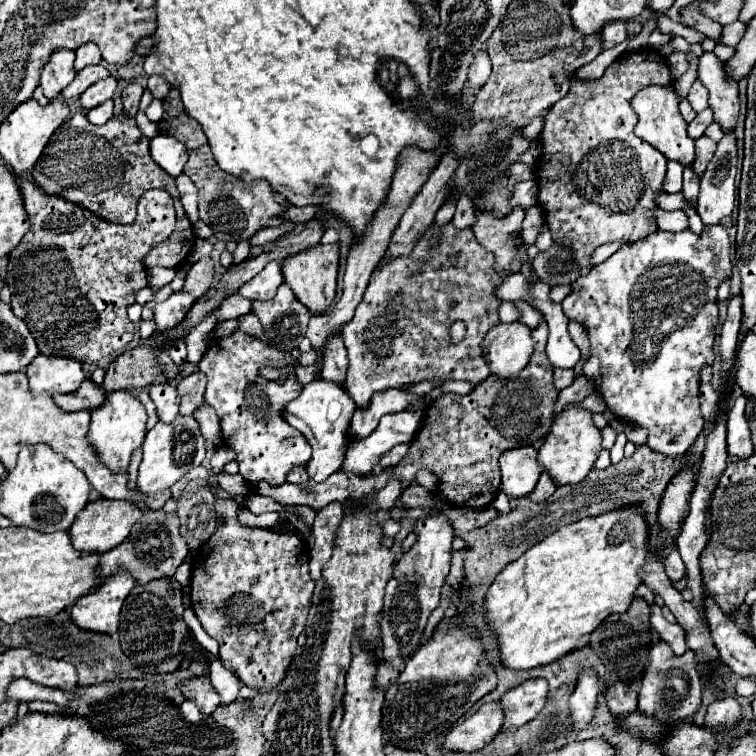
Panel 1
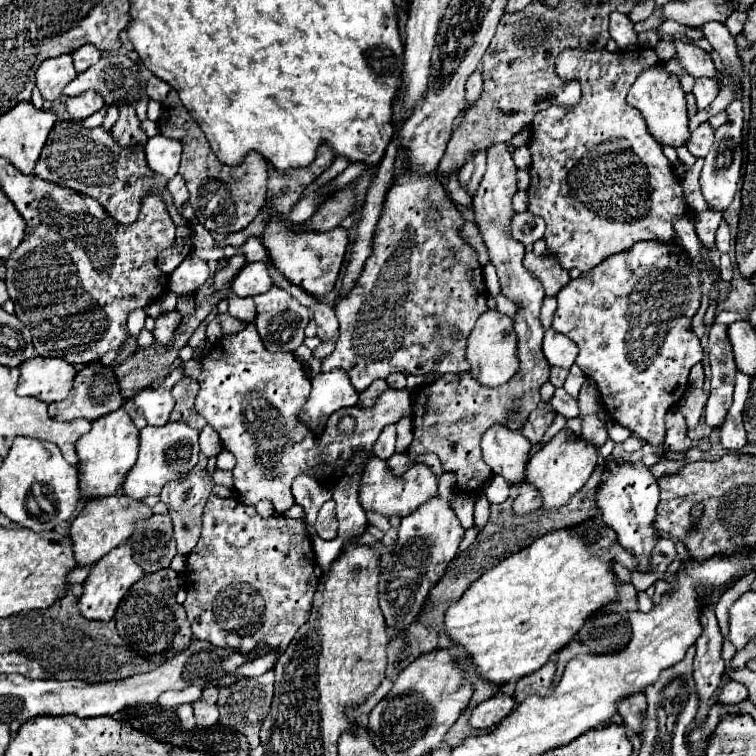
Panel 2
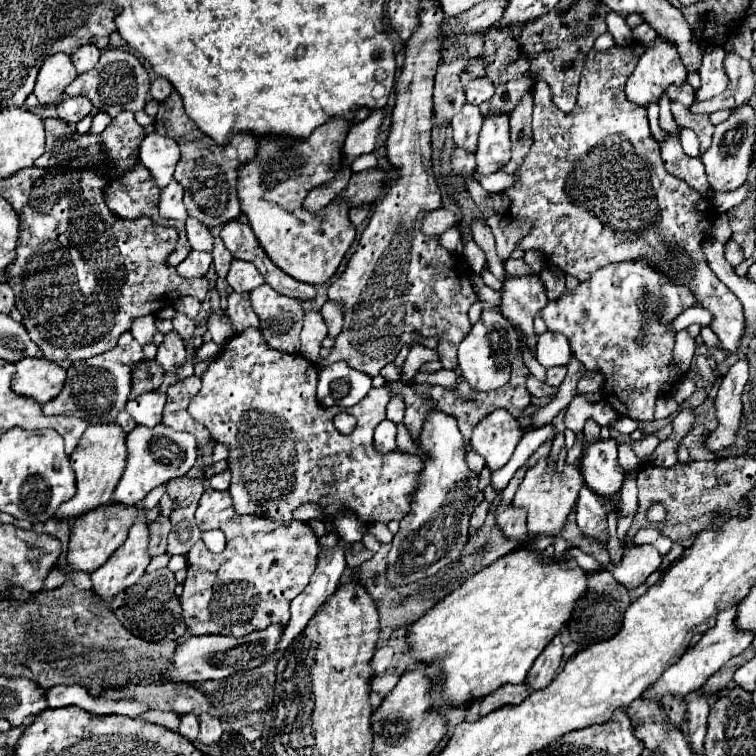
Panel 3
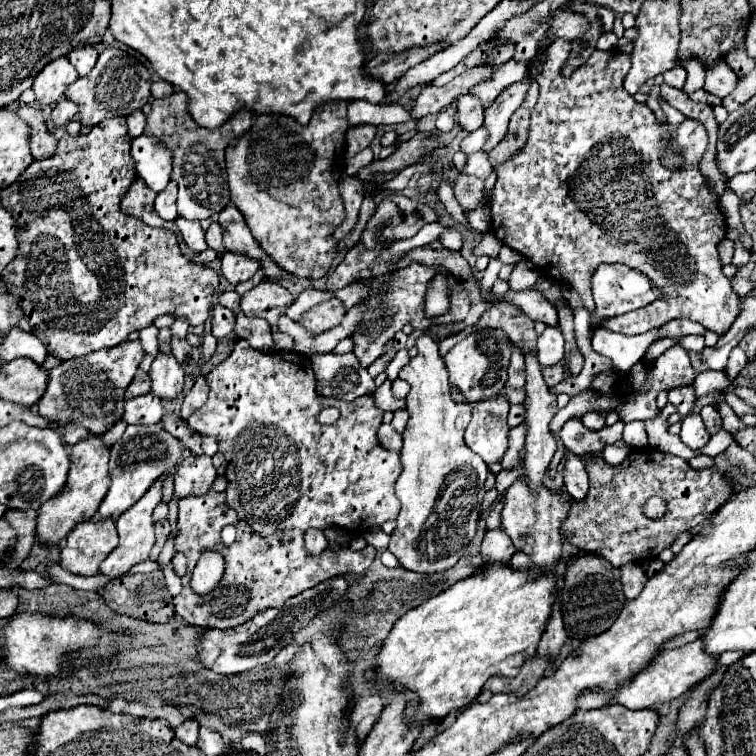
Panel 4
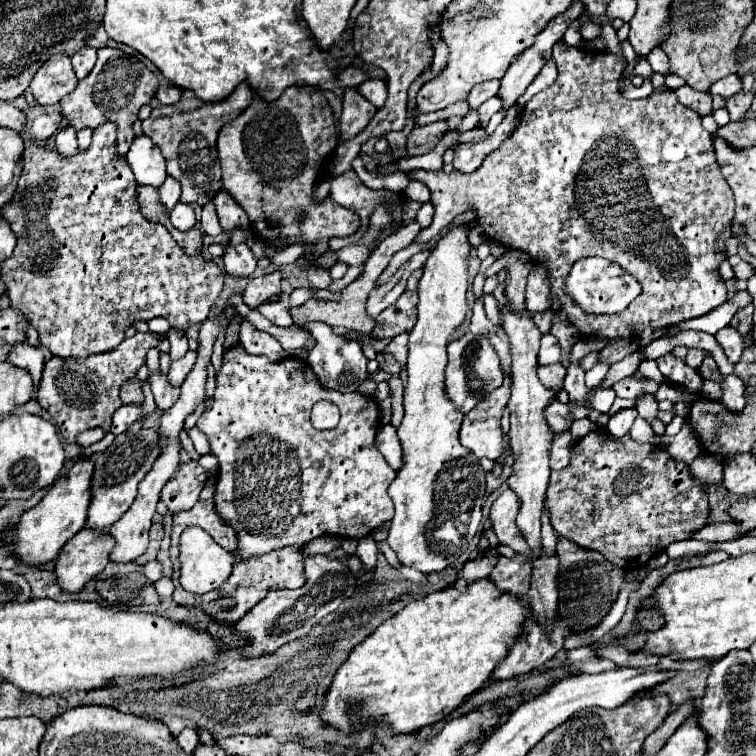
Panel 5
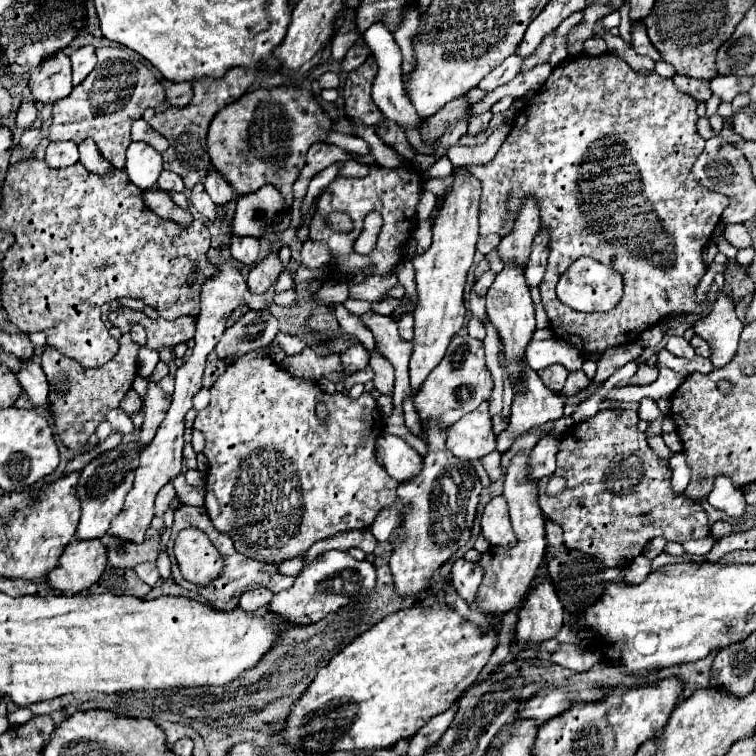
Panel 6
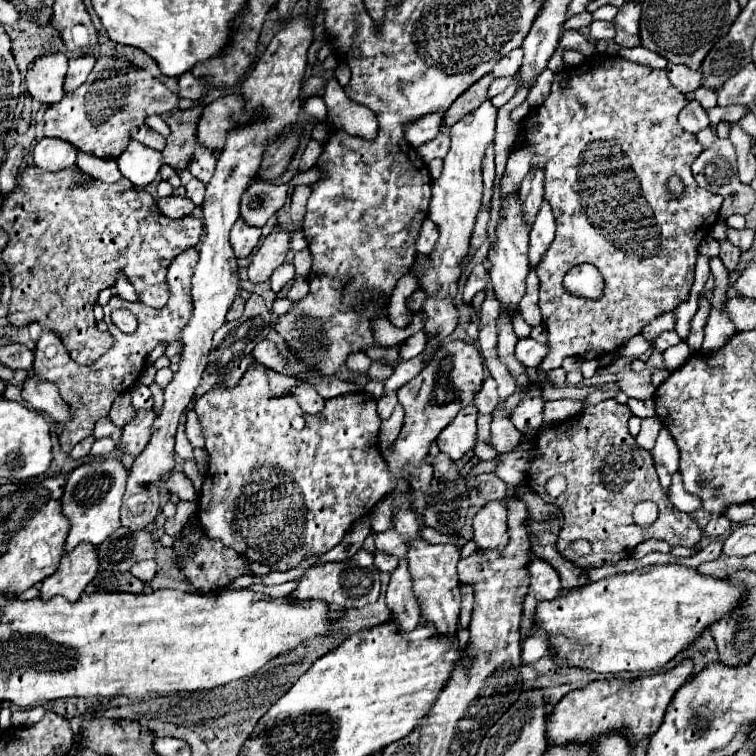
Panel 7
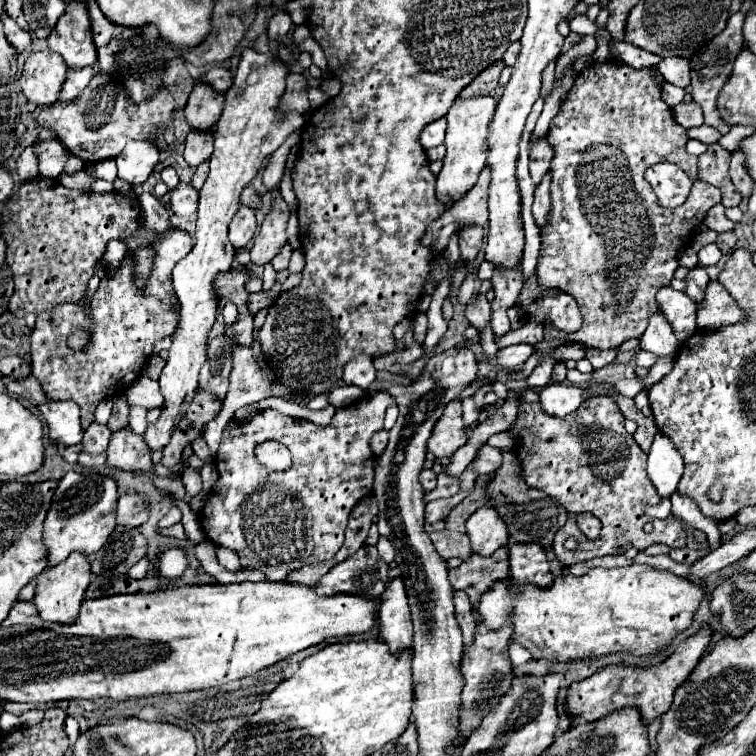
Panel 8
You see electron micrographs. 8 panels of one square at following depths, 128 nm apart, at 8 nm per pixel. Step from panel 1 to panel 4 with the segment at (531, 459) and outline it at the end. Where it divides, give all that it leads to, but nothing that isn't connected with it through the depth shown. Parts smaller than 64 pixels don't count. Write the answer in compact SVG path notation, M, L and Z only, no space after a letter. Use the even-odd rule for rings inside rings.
M504 398L484 400L472 406L472 420L466 428L466 444L476 452L486 464L502 462L508 450L508 408Z

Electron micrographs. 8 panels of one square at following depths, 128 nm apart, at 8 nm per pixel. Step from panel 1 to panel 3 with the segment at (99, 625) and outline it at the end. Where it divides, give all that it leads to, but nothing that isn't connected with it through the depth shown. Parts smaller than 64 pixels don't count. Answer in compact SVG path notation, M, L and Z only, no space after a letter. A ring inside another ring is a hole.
M144 510L130 528L128 540L106 560L104 566L92 572L92 592L102 600L110 602L118 592L132 586L142 578L150 556L146 556L148 534L144 522Z

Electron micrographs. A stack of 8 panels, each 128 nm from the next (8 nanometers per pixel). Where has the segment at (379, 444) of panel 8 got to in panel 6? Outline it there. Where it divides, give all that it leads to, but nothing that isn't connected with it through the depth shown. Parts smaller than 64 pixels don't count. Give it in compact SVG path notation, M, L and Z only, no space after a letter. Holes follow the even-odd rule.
M366 312L360 316L362 324L374 334L376 346L380 354L394 366L396 370L396 382L394 382L394 408L402 410L402 400L404 396L410 394L410 384L408 384L408 360L410 360L410 350L412 342L404 342L398 336L398 326L392 318L380 316L374 312Z

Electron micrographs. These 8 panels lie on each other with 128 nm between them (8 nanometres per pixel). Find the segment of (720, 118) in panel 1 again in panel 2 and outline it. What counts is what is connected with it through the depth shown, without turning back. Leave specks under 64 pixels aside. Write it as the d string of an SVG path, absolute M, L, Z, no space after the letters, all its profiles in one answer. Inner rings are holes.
M672 40L672 42L678 48L676 58L682 62L682 66L684 66L684 70L688 74L692 74L694 78L702 78L702 76L716 78L718 80L718 86L722 86L722 76L716 72L714 64L712 64L712 58L710 58L710 54L706 50L696 48L692 44L684 44L680 40Z

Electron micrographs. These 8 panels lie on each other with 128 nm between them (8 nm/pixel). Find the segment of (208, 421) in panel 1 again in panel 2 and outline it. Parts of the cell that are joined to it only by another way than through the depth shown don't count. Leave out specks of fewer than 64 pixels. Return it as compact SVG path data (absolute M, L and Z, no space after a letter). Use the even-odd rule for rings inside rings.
M204 426L202 432L200 432L200 450L202 454L206 454L208 458L210 456L218 456L222 452L222 442L218 438L218 432L212 428L212 426Z

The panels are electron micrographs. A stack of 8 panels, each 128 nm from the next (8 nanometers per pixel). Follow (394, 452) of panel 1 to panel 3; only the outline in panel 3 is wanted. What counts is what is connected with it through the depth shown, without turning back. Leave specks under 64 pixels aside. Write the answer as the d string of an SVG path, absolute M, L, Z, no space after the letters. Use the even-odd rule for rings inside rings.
M420 344L412 346L404 366L402 366L402 376L404 376L404 384L410 384L414 374L420 370L420 366L424 362L432 362L432 360L438 360L438 352L436 350L430 350L430 348L424 348ZM394 396L392 400L390 400L390 404L388 404L388 410L386 410L386 416L388 416L388 420L394 420L394 424L400 424L400 422L404 422L404 400L402 400L402 396Z

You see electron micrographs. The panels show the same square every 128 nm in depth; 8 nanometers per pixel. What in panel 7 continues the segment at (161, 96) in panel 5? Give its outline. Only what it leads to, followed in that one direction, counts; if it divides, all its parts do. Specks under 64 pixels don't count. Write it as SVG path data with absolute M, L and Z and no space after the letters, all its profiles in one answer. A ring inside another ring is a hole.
M186 72L178 80L178 94L180 94L180 98L198 100L200 96L206 94L206 86L202 86L202 82L198 82L198 78L194 78L190 72Z

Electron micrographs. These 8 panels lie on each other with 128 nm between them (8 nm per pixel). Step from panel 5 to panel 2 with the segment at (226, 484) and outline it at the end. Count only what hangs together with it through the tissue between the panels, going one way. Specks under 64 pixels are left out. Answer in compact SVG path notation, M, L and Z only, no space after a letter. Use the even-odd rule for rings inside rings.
M248 324L234 336L218 340L200 364L202 374L198 376L200 392L196 396L196 410L220 434L224 448L236 456L232 472L238 498L240 492L258 492L256 502L258 498L268 498L276 512L292 508L294 496L290 484L298 474L314 476L324 484L338 482L342 470L346 470L358 450L372 450L376 436L386 424L412 414L414 392L408 388L388 388L368 410L358 406L338 410L328 420L326 432L314 436L306 424L298 422L300 408L310 394L306 370L302 370L302 364L290 352L268 352L254 324ZM344 416L356 420L356 428L350 434L338 432L338 422ZM370 458L366 464L366 470L362 474L362 486L360 486L360 502L366 512L376 510L382 516L390 514L400 514L408 516L412 514L418 506L422 506L426 500L438 496L438 480L436 476L424 466L424 464L414 464L408 468L408 472L400 478L392 476L390 468L386 466L384 460L380 458Z

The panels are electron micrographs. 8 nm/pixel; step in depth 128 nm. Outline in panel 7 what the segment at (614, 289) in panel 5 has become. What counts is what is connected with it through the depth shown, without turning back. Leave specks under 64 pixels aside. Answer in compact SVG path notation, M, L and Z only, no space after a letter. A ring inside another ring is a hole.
M592 264L574 266L562 280L562 286L572 296L582 296L590 300L598 300L604 292L604 278L600 270Z

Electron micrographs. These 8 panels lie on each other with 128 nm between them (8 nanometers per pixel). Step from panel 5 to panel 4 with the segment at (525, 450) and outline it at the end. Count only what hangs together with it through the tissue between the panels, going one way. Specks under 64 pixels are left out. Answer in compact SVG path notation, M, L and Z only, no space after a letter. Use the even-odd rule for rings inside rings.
M528 354L526 356L526 376L528 376L528 382L526 382L526 418L524 418L524 424L528 426L528 434L526 434L526 456L524 456L524 466L526 466L526 472L522 478L526 478L528 486L532 490L540 488L542 486L542 476L548 472L550 468L550 462L554 458L554 452L556 452L556 438L550 434L548 430L548 424L552 420L552 416L558 412L558 406L556 406L556 396L550 394L546 382L542 380L542 366L536 362L536 354Z

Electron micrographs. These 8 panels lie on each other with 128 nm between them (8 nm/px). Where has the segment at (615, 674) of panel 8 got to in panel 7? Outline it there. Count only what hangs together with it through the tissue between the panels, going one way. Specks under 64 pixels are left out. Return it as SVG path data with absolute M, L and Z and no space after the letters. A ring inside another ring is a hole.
M684 660L676 668L662 672L660 676L646 676L638 680L598 680L586 688L566 694L546 720L546 740L550 746L564 746L568 742L588 744L598 736L622 730L630 744L652 736L664 720L664 712L680 686L684 686L692 674L692 662Z

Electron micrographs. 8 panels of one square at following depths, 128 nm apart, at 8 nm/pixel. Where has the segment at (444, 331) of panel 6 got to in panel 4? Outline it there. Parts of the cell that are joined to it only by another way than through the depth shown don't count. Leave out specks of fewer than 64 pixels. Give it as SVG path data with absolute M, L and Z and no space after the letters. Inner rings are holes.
M436 276L430 282L428 294L426 294L426 314L430 318L438 318L446 314L450 308L450 298L448 298L448 280L444 276ZM424 332L416 342L416 350L416 358L400 370L400 378L412 386L406 396L410 422L402 434L404 470L396 482L396 496L402 502L402 510L388 550L404 570L442 572L462 558L476 534L488 468L464 442L470 406L456 404L450 398L448 370L438 354L436 338Z

